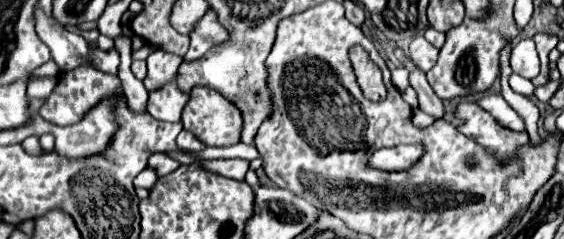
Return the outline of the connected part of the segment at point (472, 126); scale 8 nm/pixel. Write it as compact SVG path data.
M464 101L456 109L456 115L460 119L458 125L460 133L488 147L490 151L496 151L500 157L506 157L528 143L526 129L512 131L502 127L498 121L494 121L494 117L488 111L478 107L474 101Z

